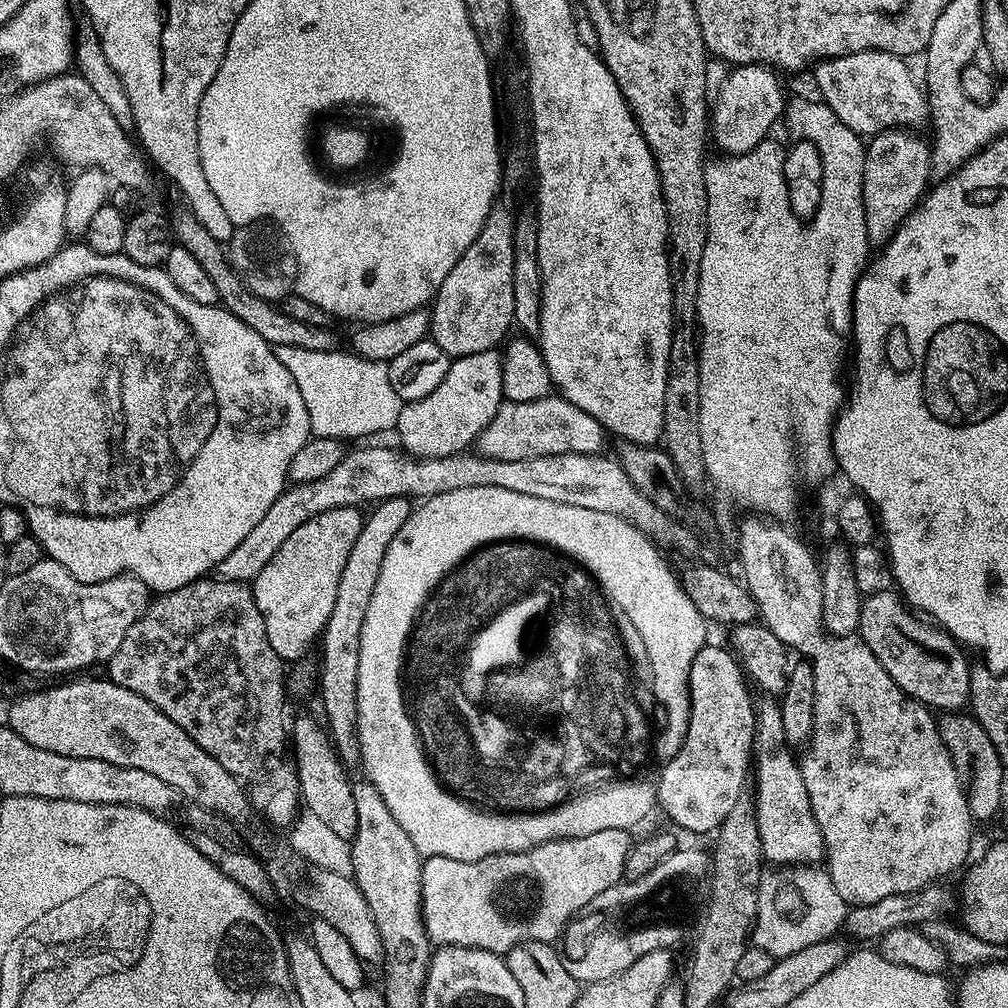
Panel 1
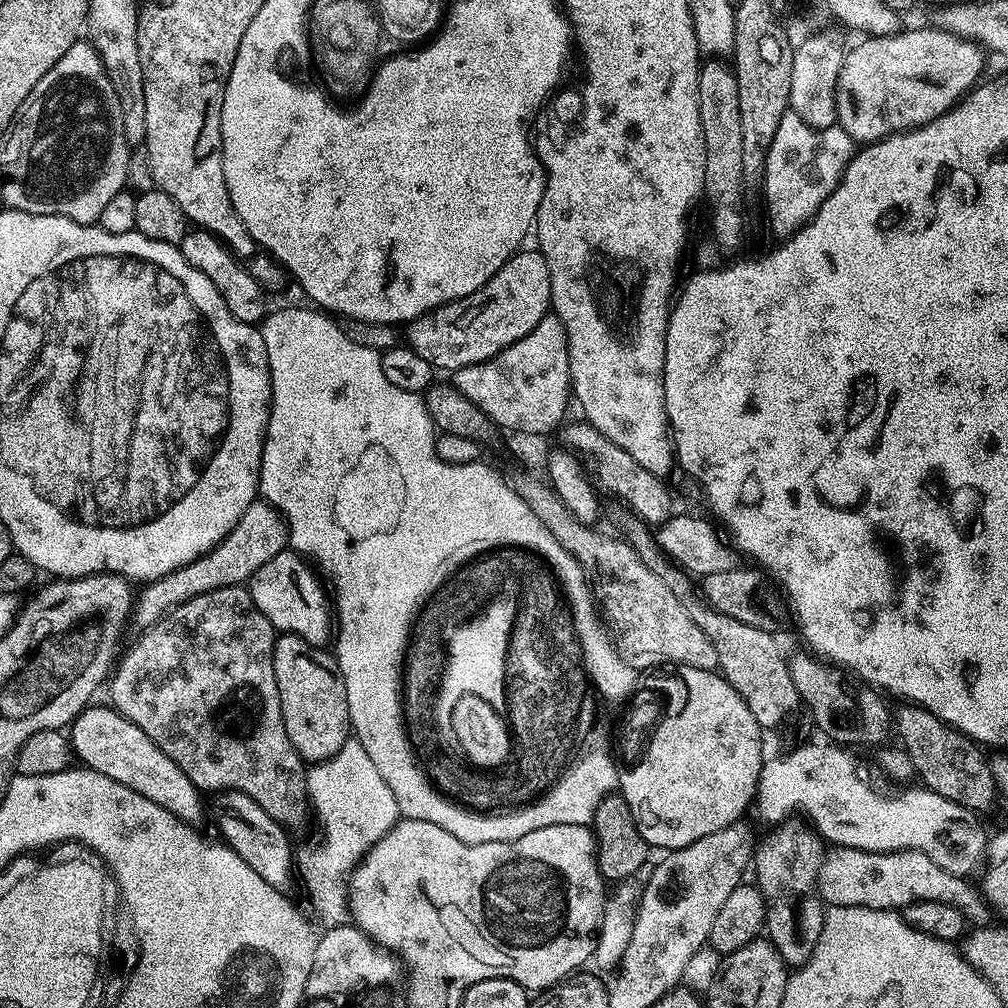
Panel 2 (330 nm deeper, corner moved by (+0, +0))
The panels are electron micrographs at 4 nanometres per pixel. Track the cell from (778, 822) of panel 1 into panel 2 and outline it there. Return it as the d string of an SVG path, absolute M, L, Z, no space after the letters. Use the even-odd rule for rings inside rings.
M833 847L824 857L824 865L820 871L820 894L828 906L866 906L867 908L891 908L903 910L909 904L925 900L926 902L946 902L962 910L965 921L977 928L987 928L993 923L993 905L979 887L972 885L971 879L950 874L950 870L942 870L934 858L926 858L926 854L914 850L901 852L867 852L857 848Z

